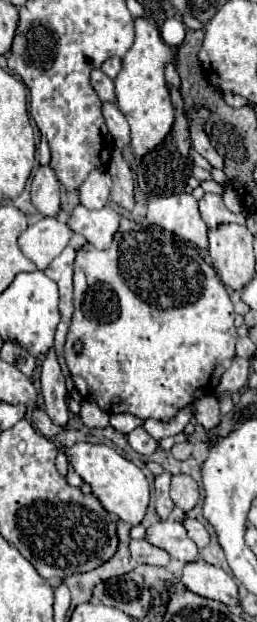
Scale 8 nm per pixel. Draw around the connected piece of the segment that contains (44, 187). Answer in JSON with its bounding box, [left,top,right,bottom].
[30,166,60,216]

